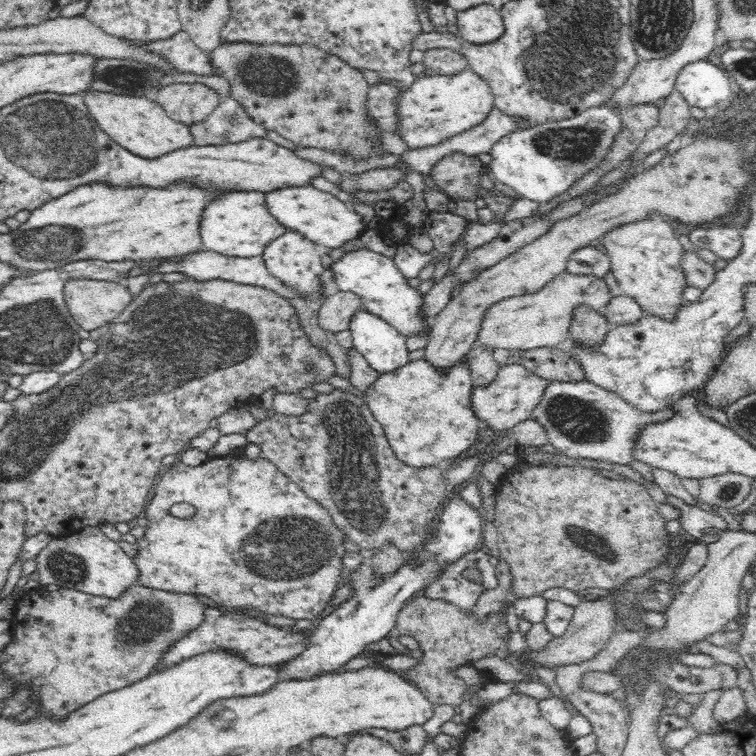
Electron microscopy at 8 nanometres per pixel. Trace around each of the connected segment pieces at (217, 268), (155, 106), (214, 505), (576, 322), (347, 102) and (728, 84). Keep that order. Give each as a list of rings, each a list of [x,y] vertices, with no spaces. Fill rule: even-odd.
[[[204,248],[196,252],[182,254],[182,256],[168,256],[168,258],[160,258],[160,260],[157,259],[157,265],[150,265],[150,260],[147,260],[148,263],[145,263],[145,261],[146,260],[136,261],[136,266],[134,266],[132,270],[128,270],[124,278],[134,278],[142,275],[154,274],[163,275],[176,272],[187,276],[187,278],[192,279],[192,281],[198,281],[200,283],[205,283],[206,281],[216,281],[220,279],[222,281],[230,281],[240,285],[258,286],[260,288],[278,293],[281,297],[284,297],[288,300],[305,298],[301,292],[298,292],[291,286],[286,286],[281,280],[279,280],[279,278],[276,278],[266,268],[263,255],[252,258],[242,258],[236,256],[226,256],[225,254],[206,250]]]
[[[104,92],[85,94],[84,100],[97,125],[116,143],[136,156],[152,160],[196,145],[189,126],[172,120],[156,101],[142,96],[119,96]]]
[[[232,454],[222,457],[206,458],[200,466],[190,467],[181,462],[177,462],[171,467],[163,469],[157,477],[155,488],[152,491],[150,502],[145,509],[144,514],[149,520],[146,535],[143,539],[138,539],[138,554],[134,558],[136,567],[140,569],[138,584],[143,587],[154,588],[170,593],[203,595],[213,600],[216,605],[224,606],[228,610],[236,612],[248,612],[252,616],[260,616],[261,614],[271,614],[274,616],[286,616],[286,618],[294,618],[294,620],[313,620],[316,623],[332,609],[336,607],[331,603],[332,597],[338,588],[346,584],[348,573],[344,568],[344,555],[348,554],[348,546],[345,546],[348,539],[344,532],[333,523],[332,517],[328,510],[325,510],[320,503],[308,497],[292,482],[284,473],[278,470],[274,463],[258,457],[256,459],[236,458]],[[178,503],[188,503],[196,508],[196,513],[191,518],[177,518],[170,515],[172,505]]]
[[[580,305],[573,314],[569,336],[582,349],[597,349],[606,338],[610,324],[606,317],[586,305]]]
[[[222,41],[214,50],[207,52],[208,61],[210,66],[214,69],[214,72],[218,75],[223,76],[228,85],[230,85],[229,95],[237,102],[242,105],[246,115],[252,119],[256,124],[263,126],[267,131],[274,131],[294,141],[294,145],[297,147],[310,147],[310,148],[338,148],[338,138],[336,140],[330,140],[328,134],[324,132],[324,128],[320,128],[320,132],[316,132],[316,124],[356,124],[356,132],[358,132],[358,124],[364,123],[364,128],[368,128],[370,134],[382,134],[382,130],[376,130],[377,122],[370,117],[369,110],[367,110],[368,92],[370,92],[371,86],[366,81],[363,71],[350,66],[344,59],[338,58],[334,54],[327,54],[325,50],[318,48],[312,44],[254,44],[253,42],[225,42]]]
[[[706,59],[687,64],[678,73],[675,90],[688,101],[690,106],[696,106],[696,108],[701,109],[716,106],[723,101],[732,104],[732,101],[728,100],[730,100],[734,94],[738,96],[737,88],[735,88],[731,78],[728,78],[725,71]]]

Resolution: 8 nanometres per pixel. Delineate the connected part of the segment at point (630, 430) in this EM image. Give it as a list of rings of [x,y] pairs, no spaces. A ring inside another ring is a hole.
[[[552,381],[542,400],[533,410],[532,418],[540,423],[548,434],[549,443],[569,459],[586,459],[612,465],[630,465],[636,461],[634,446],[640,431],[652,423],[664,422],[676,415],[668,408],[658,412],[642,412],[634,405],[590,381]]]

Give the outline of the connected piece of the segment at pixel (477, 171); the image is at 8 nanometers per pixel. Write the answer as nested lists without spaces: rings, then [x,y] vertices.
[[[454,153],[434,165],[428,175],[449,199],[475,201],[476,190],[480,185],[478,176],[484,172],[485,165],[478,157]]]

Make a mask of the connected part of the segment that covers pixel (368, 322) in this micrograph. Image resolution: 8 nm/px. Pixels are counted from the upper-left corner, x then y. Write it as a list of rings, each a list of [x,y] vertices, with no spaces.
[[[366,309],[352,317],[349,330],[356,350],[378,376],[402,368],[410,360],[406,337]]]

